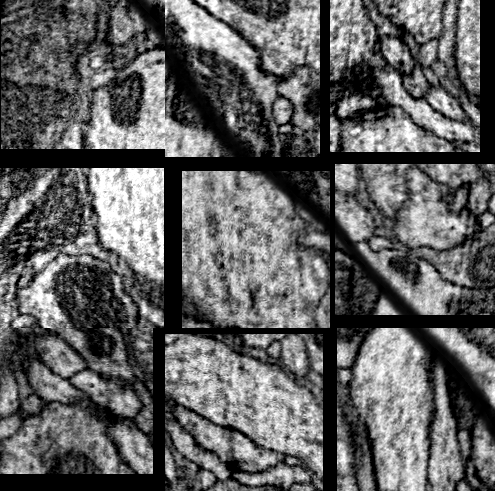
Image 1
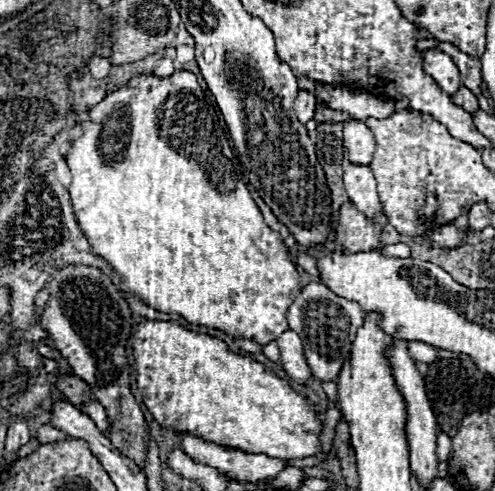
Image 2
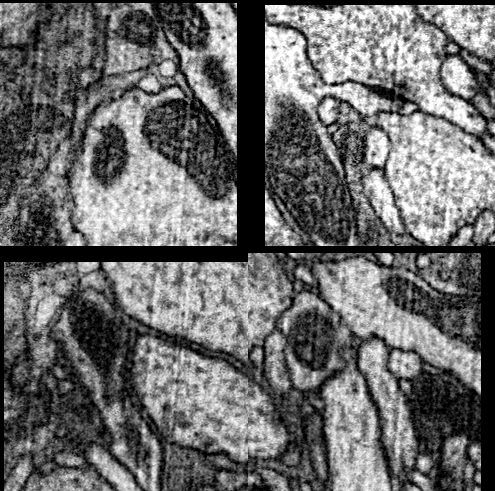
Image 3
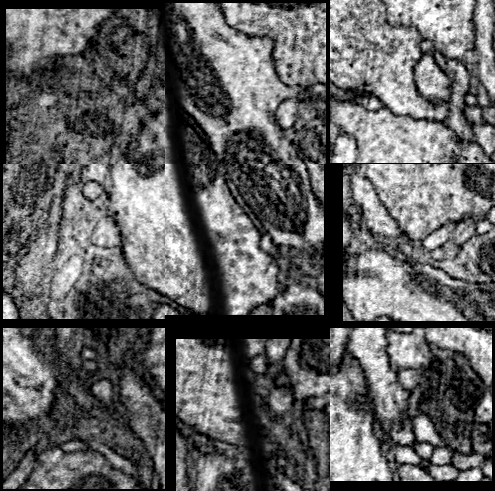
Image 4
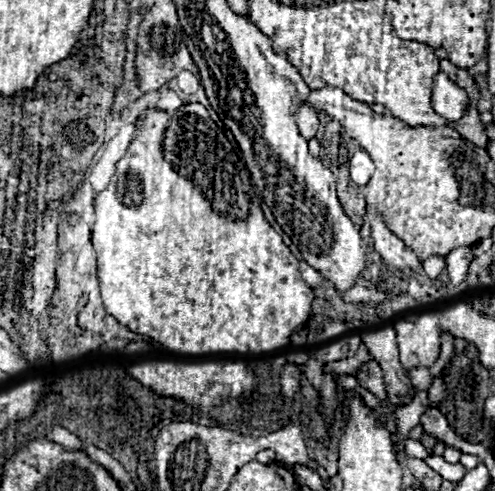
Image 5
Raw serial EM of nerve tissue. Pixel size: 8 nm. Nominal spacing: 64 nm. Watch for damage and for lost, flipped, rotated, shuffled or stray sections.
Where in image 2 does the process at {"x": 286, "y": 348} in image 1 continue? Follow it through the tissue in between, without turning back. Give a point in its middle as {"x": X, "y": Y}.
{"x": 293, "y": 360}

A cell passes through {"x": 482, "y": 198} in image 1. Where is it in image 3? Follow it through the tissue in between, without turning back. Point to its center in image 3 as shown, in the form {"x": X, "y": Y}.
{"x": 486, "y": 225}

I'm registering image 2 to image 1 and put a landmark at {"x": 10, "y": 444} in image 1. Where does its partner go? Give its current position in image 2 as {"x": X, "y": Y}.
{"x": 17, "y": 471}

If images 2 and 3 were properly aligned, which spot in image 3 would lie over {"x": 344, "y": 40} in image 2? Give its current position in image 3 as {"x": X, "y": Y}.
{"x": 373, "y": 38}

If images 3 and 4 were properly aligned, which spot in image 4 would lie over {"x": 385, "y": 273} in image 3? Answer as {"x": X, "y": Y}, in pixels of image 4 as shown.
{"x": 400, "y": 261}

